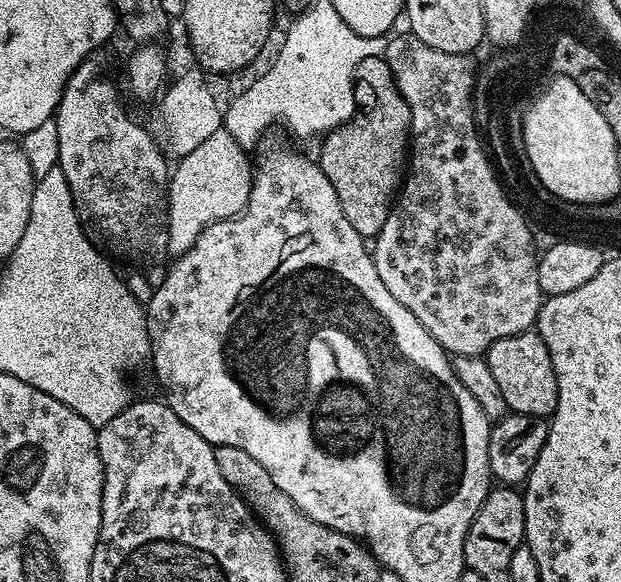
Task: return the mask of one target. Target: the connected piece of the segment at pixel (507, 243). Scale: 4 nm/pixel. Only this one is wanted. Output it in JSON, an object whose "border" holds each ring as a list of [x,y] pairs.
{"border":[[[413,35],[405,36],[391,36],[387,40],[384,56],[390,65],[392,75],[396,79],[398,89],[404,95],[410,108],[412,144],[408,149],[409,172],[405,174],[402,188],[394,202],[394,208],[390,210],[384,227],[378,232],[372,245],[376,275],[380,275],[384,287],[388,287],[388,291],[392,291],[393,297],[399,303],[404,303],[404,307],[408,307],[408,311],[412,311],[412,315],[416,315],[416,319],[420,319],[424,331],[428,331],[428,335],[432,335],[432,339],[436,339],[436,343],[440,343],[440,347],[445,349],[447,354],[454,357],[481,357],[488,351],[488,347],[492,347],[492,343],[496,343],[496,339],[508,339],[508,335],[525,333],[535,328],[544,294],[538,282],[536,249],[534,253],[534,237],[530,234],[532,225],[524,216],[521,208],[508,196],[507,190],[484,148],[480,129],[475,124],[473,97],[476,65],[474,67],[467,54],[436,51],[436,47],[428,47],[428,43],[420,43],[420,39],[416,39]]]}

